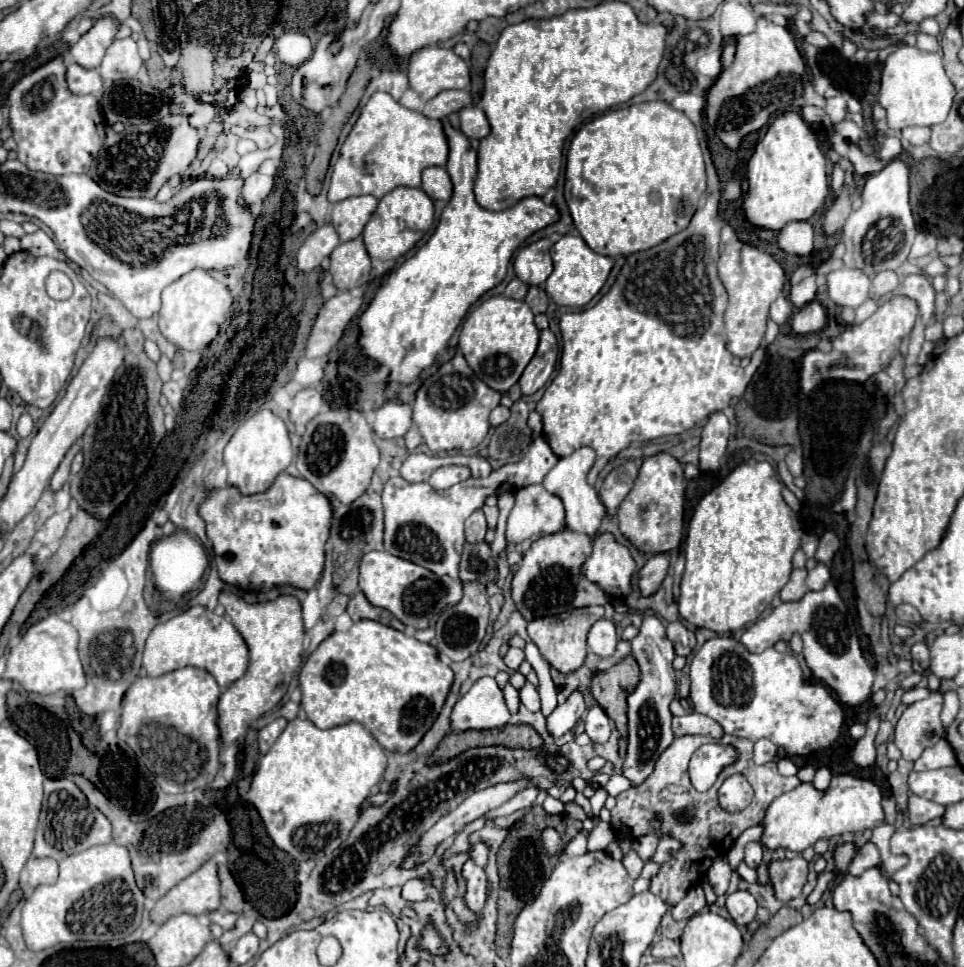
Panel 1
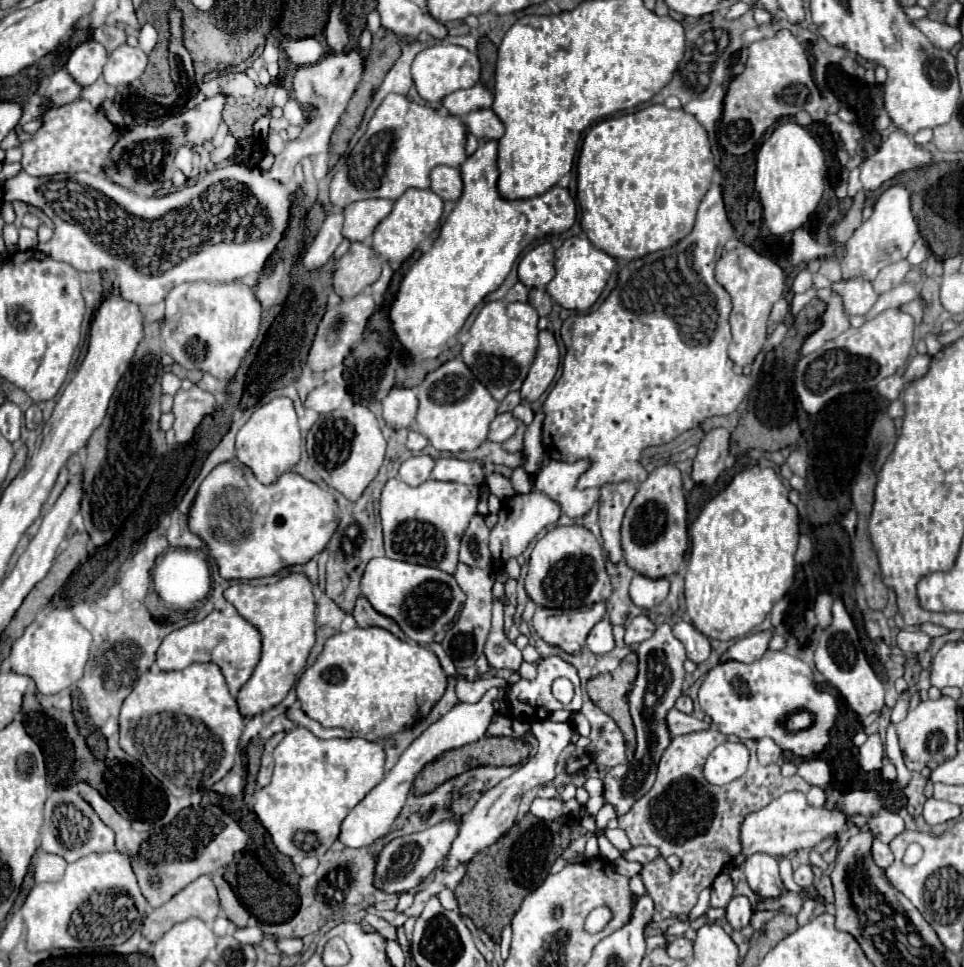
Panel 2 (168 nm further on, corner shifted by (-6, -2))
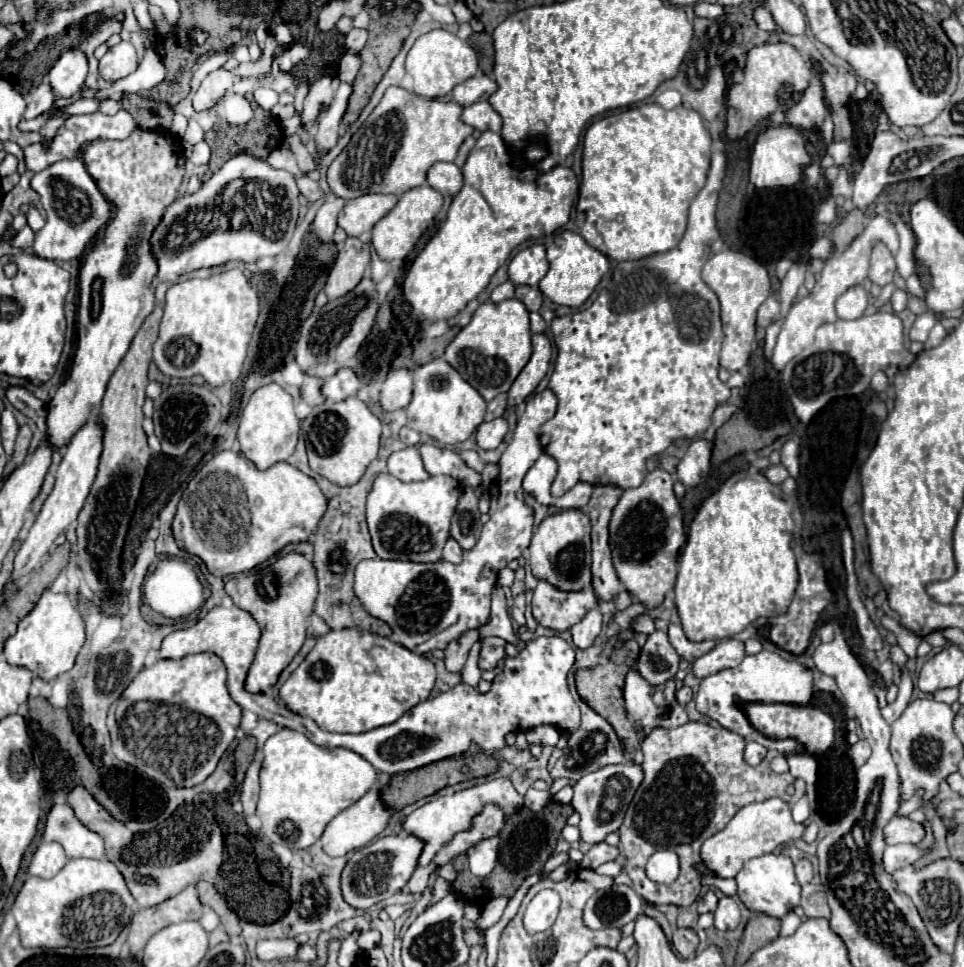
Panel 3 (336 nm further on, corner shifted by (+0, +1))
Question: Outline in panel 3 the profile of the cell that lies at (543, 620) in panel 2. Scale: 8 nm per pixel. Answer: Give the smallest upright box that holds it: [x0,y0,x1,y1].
[532,580,598,632]

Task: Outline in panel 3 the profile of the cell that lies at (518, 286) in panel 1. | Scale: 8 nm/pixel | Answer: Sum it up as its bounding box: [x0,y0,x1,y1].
[490,280,514,302]

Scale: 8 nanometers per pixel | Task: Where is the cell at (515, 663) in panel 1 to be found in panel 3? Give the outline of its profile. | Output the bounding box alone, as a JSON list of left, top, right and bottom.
[478,636,506,670]

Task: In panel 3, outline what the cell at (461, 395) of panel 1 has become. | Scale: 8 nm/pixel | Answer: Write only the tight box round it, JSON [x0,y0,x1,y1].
[408,358,486,446]

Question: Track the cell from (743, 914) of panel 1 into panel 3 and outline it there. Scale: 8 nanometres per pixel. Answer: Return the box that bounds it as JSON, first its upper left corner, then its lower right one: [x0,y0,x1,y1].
[714,896,740,930]

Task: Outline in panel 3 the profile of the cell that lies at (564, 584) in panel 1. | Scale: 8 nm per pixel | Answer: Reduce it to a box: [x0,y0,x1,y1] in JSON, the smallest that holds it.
[530,510,592,592]

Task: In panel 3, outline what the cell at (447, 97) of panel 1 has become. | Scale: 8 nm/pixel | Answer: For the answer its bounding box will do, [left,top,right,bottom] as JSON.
[450,74,496,106]

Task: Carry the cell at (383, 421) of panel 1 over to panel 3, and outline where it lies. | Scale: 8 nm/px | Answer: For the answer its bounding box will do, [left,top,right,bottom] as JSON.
[380,370,412,412]

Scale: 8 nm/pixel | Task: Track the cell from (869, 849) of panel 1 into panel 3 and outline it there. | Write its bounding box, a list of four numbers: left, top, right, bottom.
[882,844,924,872]

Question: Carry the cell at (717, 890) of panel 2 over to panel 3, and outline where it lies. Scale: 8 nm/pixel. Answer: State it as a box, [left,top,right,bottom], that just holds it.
[698,890,718,914]

